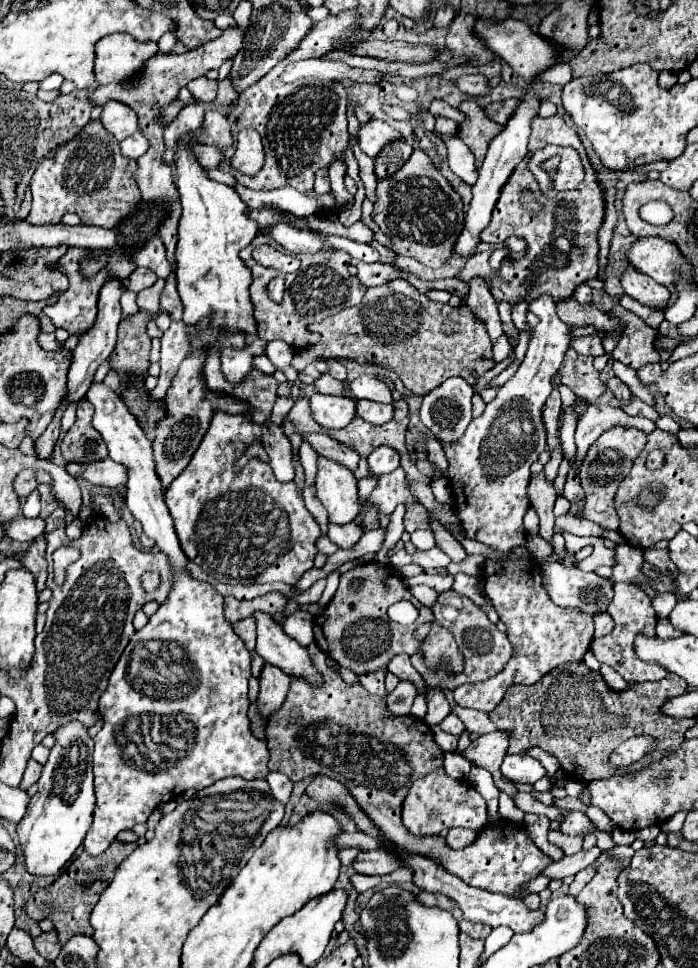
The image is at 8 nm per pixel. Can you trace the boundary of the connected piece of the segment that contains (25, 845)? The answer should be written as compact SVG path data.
M68 722L54 732L54 738L56 742L50 748L50 756L46 764L42 764L38 792L30 798L24 818L18 822L18 838L26 868L36 876L56 876L60 872L84 842L96 806L92 772L94 740L88 728L82 722Z

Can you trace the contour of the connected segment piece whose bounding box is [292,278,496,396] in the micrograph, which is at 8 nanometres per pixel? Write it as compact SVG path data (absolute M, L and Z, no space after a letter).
M402 278L390 280L376 288L368 288L360 304L344 308L338 314L332 314L330 318L320 322L316 330L322 334L322 340L312 348L302 350L300 356L294 356L292 366L296 370L302 370L308 362L320 356L322 358L346 356L346 358L356 358L364 362L376 362L396 370L404 386L410 392L420 396L428 394L430 390L440 386L444 378L450 378L450 376L460 376L468 384L474 384L486 370L494 368L496 364L492 358L492 346L490 346L490 336L486 332L486 324L470 310L468 304L462 304L460 308L452 308L450 304L432 302L424 294L420 294L408 280L402 280Z

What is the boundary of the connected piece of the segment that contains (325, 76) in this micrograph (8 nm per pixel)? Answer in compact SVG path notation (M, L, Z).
M310 58L310 60L300 60L292 62L284 68L282 80L284 82L294 82L298 78L313 77L322 81L340 81L350 79L357 83L380 84L382 76L376 70L362 70L352 68L342 61L321 60L321 58Z

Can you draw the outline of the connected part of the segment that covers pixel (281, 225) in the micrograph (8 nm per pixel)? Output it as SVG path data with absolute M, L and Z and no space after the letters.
M278 222L278 224L272 224L266 228L268 230L268 236L272 240L276 240L280 246L284 246L288 252L294 252L294 254L300 254L300 252L316 252L320 248L324 250L330 250L326 244L322 244L320 238L304 232L304 230L298 230L286 222Z

